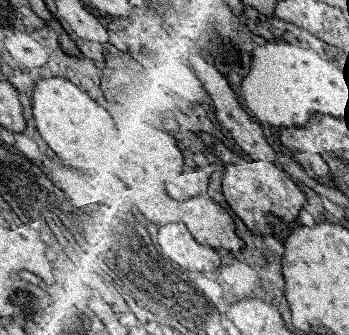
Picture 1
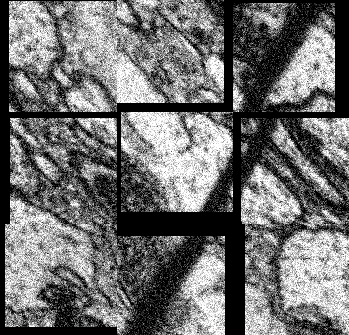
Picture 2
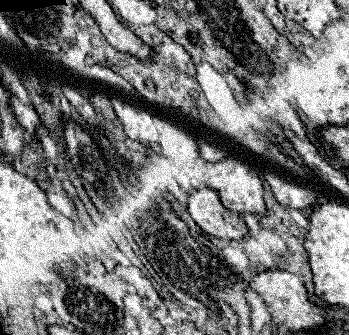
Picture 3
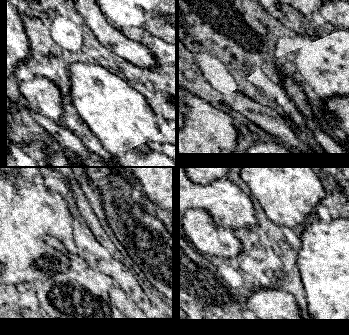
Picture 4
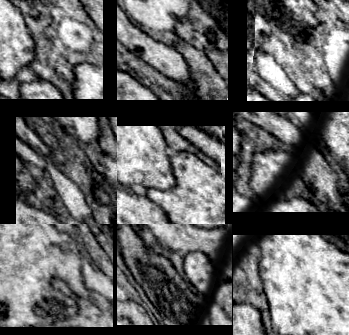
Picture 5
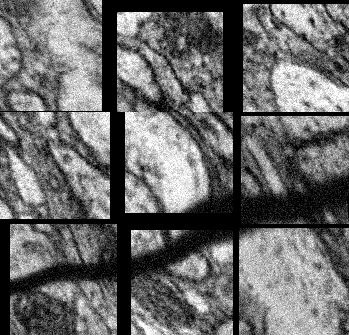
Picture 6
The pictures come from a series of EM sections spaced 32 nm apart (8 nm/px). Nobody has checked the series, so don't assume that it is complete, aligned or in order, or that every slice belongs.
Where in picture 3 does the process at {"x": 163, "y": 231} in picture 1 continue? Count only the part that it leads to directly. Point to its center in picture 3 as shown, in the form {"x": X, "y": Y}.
{"x": 206, "y": 206}

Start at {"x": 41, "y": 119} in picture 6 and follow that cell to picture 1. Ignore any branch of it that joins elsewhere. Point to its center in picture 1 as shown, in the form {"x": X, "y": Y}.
{"x": 1, "y": 104}

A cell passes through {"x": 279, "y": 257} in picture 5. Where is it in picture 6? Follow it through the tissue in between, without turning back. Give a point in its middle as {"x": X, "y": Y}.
{"x": 291, "y": 294}

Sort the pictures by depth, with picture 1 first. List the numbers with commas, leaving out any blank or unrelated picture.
1, 2, 3, 4, 5, 6

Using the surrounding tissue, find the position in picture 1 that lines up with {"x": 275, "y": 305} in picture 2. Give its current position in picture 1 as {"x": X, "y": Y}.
{"x": 285, "y": 323}

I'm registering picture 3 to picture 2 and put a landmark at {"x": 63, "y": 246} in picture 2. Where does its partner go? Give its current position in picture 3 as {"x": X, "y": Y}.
{"x": 51, "y": 233}

